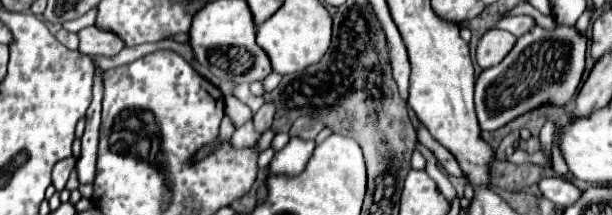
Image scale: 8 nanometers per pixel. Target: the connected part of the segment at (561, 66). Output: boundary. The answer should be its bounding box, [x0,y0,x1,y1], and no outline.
[475,26,587,130]

